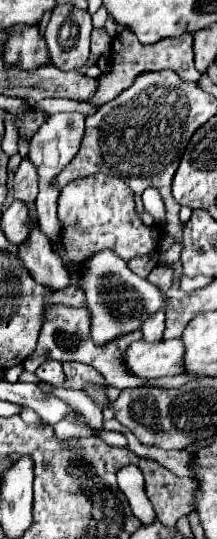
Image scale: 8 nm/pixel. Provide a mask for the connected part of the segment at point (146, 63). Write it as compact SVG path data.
M125 29L123 33L119 33L119 37L113 39L111 59L113 59L111 73L99 77L99 83L103 83L103 87L99 87L99 95L95 95L95 99L89 99L95 105L103 105L103 103L115 99L119 93L129 89L131 83L135 81L135 77L139 77L141 73L173 69L179 77L183 77L187 81L199 81L199 77L201 77L199 71L195 71L195 65L193 65L193 43L191 43L189 33L181 35L179 39L163 39L159 43L153 43L151 47L143 47L135 39L135 35L131 35L131 31Z

